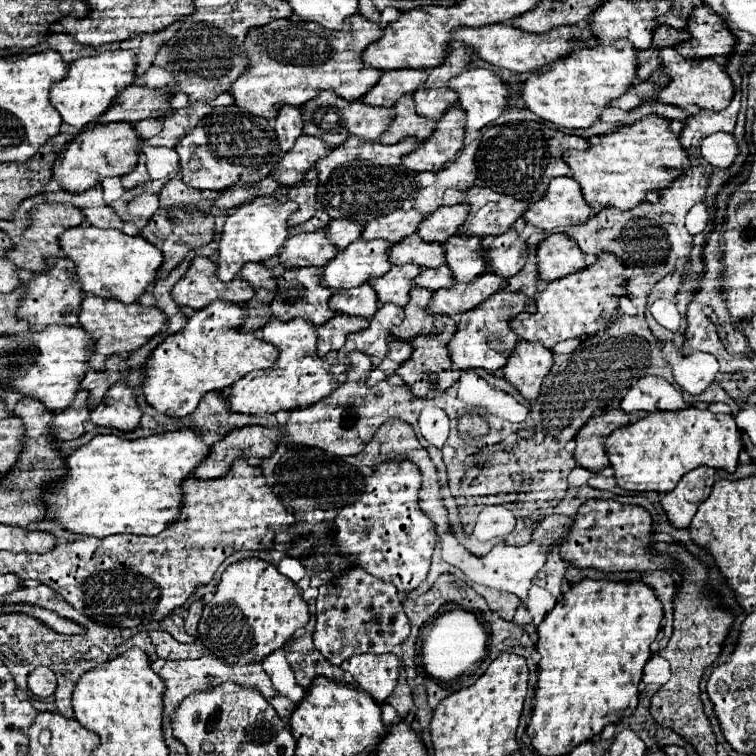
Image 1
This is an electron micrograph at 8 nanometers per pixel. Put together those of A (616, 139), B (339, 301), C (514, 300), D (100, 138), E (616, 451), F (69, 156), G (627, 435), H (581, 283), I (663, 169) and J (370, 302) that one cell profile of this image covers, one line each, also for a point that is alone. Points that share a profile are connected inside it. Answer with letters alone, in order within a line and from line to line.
A I
B J
C
D F
E G
H

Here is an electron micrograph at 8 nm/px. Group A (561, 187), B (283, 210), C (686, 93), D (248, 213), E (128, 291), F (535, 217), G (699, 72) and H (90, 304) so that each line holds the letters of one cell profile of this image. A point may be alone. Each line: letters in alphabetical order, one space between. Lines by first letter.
A F
B D
C G
E
H

